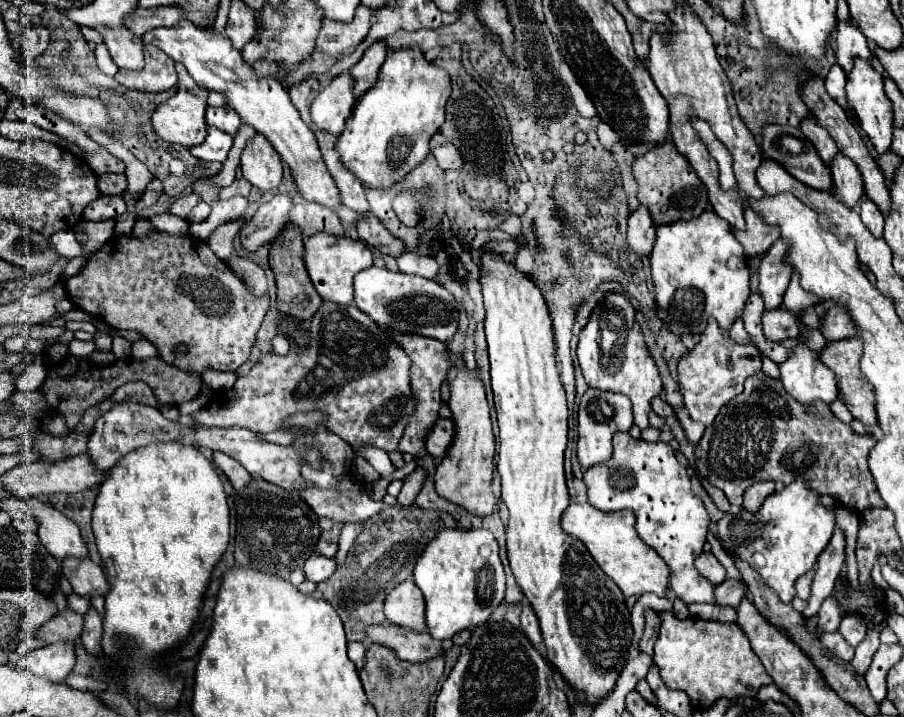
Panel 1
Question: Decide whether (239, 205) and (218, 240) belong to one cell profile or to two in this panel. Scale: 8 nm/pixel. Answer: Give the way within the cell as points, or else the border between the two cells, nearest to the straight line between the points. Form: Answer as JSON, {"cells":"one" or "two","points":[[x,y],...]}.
{"cells":"two","points":[[204,240],[219,225],[227,223],[227,221],[245,218]]}

